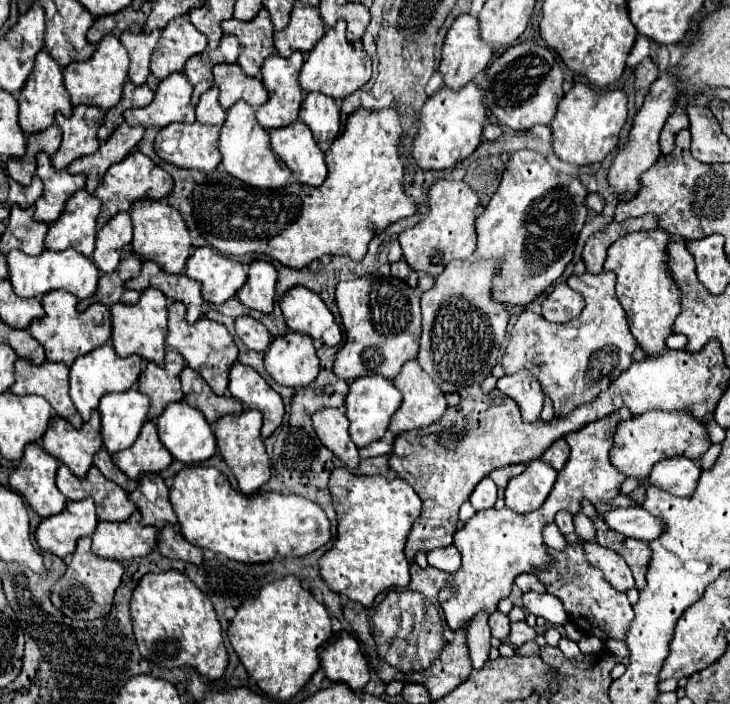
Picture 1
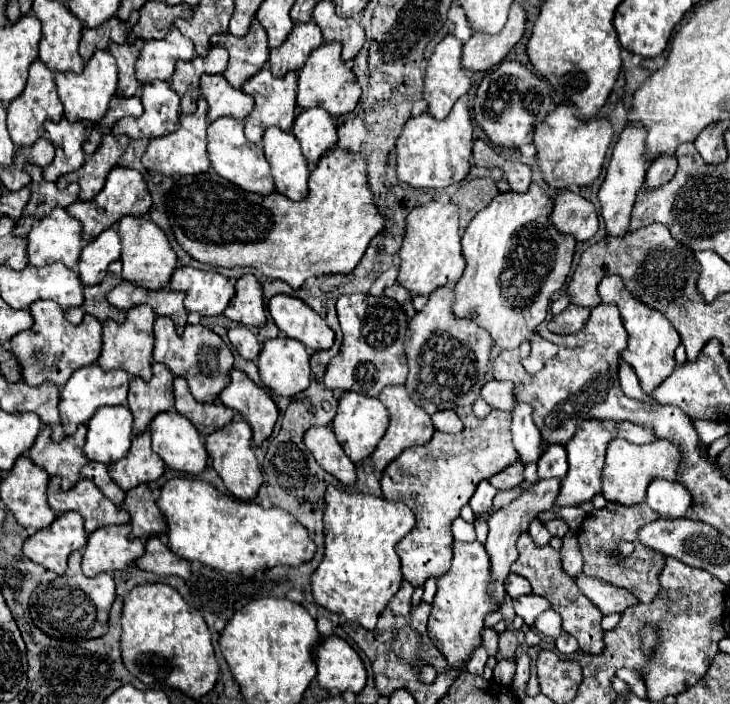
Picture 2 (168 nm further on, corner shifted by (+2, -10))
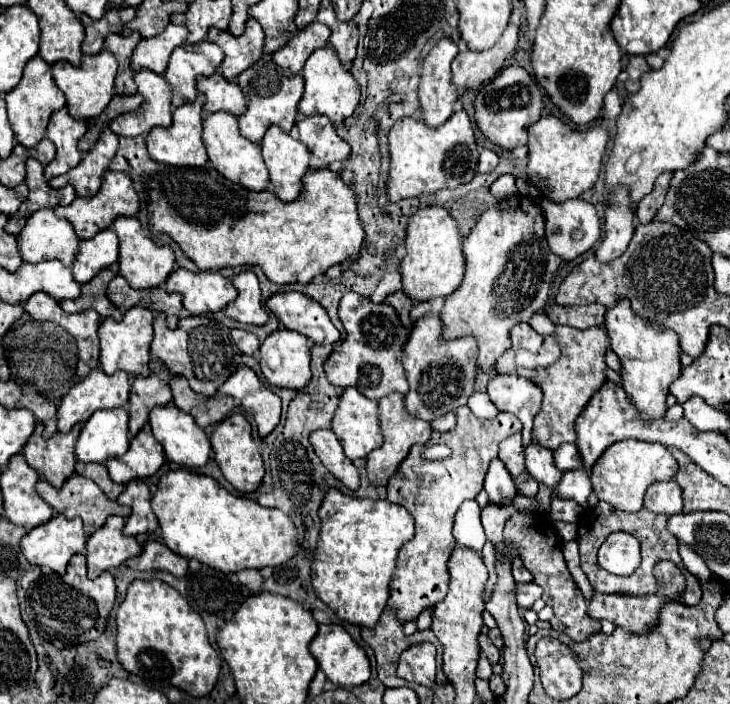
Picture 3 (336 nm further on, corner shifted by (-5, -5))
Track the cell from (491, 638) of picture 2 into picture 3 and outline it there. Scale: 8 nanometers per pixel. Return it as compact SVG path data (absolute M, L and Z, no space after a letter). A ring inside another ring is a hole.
M480 634L480 636L478 636L478 644L480 644L480 652L488 658L488 662L498 664L498 660L500 660L500 650L490 642L490 638L488 638L486 634Z

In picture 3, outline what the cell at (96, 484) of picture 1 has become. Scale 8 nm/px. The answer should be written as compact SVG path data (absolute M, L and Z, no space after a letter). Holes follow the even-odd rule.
M72 474L70 478L66 478L66 482L64 482L62 488L54 488L54 486L50 486L46 480L40 478L40 480L36 482L36 492L42 496L42 500L44 500L46 504L52 506L54 512L64 514L66 518L76 518L76 516L82 518L86 534L96 532L96 530L106 522L108 516L112 516L112 514L120 514L120 516L126 518L128 512L130 512L126 506L122 508L118 502L108 500L108 498L104 496L104 492L102 492L102 490L92 482L92 480L82 478L82 476L78 476L78 474Z

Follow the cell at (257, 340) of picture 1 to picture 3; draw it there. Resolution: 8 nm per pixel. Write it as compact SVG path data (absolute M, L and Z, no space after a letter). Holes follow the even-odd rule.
M232 330L232 340L234 344L248 356L256 356L258 354L258 348L260 348L260 342L258 338L252 334L252 332L246 332L246 330Z

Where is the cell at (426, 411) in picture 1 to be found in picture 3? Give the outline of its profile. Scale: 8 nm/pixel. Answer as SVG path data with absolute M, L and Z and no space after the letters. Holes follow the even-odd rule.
M390 394L390 396L378 400L378 412L380 412L380 426L382 426L384 444L378 450L368 454L366 472L368 472L368 480L370 480L372 486L386 486L390 476L394 476L394 472L398 470L400 462L408 456L410 448L414 444L426 444L428 442L428 438L432 434L432 428L430 428L428 422L412 418L404 410L404 396L402 394Z

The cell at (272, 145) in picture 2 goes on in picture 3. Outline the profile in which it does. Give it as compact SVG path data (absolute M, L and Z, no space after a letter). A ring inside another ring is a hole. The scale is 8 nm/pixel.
M270 126L260 142L262 158L270 176L270 190L282 200L292 202L302 190L302 176L308 172L310 152L306 146L278 126Z

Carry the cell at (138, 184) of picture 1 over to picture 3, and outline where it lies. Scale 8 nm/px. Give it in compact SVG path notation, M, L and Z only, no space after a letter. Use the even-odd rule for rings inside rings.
M108 170L102 176L102 188L98 194L94 194L92 198L74 198L74 202L70 206L58 206L54 212L72 224L72 228L80 240L88 240L94 234L98 234L100 230L110 228L110 224L114 222L116 216L134 216L138 212L138 208L140 208L140 198L134 190L130 176L124 172Z

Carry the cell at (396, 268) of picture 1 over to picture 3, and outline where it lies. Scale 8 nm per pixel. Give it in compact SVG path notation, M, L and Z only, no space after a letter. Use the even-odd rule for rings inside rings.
M400 290L400 292L394 292L394 294L390 294L386 300L384 300L384 304L388 304L388 306L394 306L394 310L398 310L398 316L400 316L400 320L402 320L402 324L406 326L406 328L410 328L412 326L412 322L410 322L410 318L408 318L408 314L410 314L410 310L412 310L412 306L414 306L414 302Z

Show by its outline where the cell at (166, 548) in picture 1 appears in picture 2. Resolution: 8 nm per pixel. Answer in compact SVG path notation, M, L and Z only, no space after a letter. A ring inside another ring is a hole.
M149 537L143 557L137 561L143 571L153 571L157 575L179 575L183 579L191 577L191 563L177 557L161 537Z

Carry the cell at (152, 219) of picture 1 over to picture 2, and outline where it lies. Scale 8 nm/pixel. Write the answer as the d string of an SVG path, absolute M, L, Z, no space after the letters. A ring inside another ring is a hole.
M123 217L119 221L119 235L123 243L121 263L123 263L123 279L139 283L147 289L165 289L171 281L173 271L177 269L177 253L173 251L165 231L153 223L149 217Z

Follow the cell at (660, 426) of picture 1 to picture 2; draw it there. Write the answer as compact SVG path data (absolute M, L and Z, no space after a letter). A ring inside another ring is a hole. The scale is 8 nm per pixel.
M613 439L607 447L607 459L603 467L603 497L611 503L637 505L645 501L649 483L657 477L673 481L681 463L681 451L669 439L655 439L651 443L629 443L625 439Z

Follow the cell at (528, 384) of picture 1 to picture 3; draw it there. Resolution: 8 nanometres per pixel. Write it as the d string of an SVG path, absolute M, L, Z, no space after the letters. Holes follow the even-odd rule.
M532 442L528 448L526 448L526 468L530 472L530 476L548 486L552 492L554 488L558 486L560 478L562 478L562 472L554 466L554 456L552 456L552 450L548 448L542 448L538 446L536 442Z

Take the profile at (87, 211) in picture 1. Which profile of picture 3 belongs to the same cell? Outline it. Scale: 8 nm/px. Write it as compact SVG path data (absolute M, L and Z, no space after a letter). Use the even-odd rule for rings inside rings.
M50 208L30 214L30 222L26 222L22 234L16 236L16 242L24 262L60 260L64 266L72 266L80 244L72 224L58 218Z

